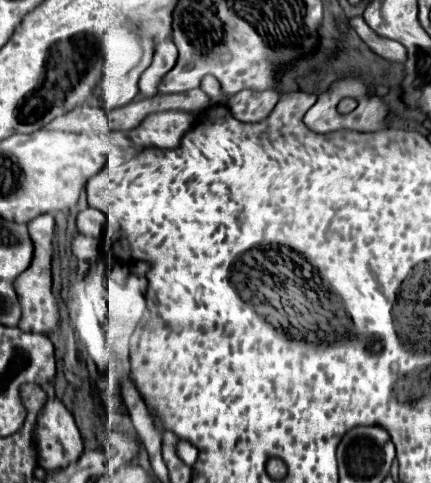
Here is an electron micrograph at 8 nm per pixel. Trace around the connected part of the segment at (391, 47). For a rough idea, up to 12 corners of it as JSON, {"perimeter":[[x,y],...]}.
{"perimeter":[[363,16],[350,18],[350,25],[378,56],[402,62],[402,44],[374,34]]}

